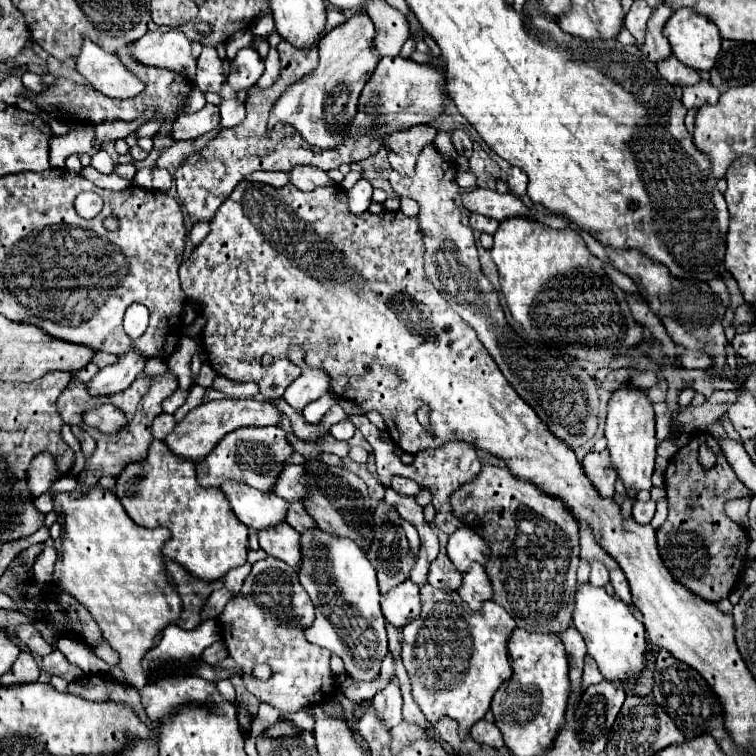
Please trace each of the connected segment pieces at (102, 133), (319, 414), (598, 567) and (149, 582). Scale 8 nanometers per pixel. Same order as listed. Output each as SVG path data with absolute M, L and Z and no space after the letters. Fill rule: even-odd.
M146 111L146 115L138 121L132 121L132 123L124 123L124 121L114 121L114 123L102 123L102 125L96 125L96 137L94 137L94 143L100 145L100 143L106 143L106 141L116 141L116 139L122 139L126 135L130 135L130 131L138 129L144 121L148 121L150 117L154 115L154 111Z
M328 391L328 393L322 395L320 399L312 401L310 405L306 405L306 409L302 411L302 415L304 415L304 419L310 421L310 425L318 425L318 421L324 417L324 413L326 413L332 405L336 405L336 403L338 403L338 397Z
M592 561L590 563L592 567L592 573L590 573L590 583L592 585L606 585L608 583L608 571L604 569L604 563L602 561Z
M90 487L86 495L80 491L54 493L54 511L62 515L62 537L58 561L54 567L54 583L76 597L90 611L90 615L100 625L106 643L120 653L118 665L124 669L128 685L142 689L146 679L142 677L140 659L154 647L154 641L162 629L178 623L182 615L182 599L168 579L162 557L162 547L166 541L170 541L172 533L166 527L146 529L136 525L126 515L114 493L102 487Z

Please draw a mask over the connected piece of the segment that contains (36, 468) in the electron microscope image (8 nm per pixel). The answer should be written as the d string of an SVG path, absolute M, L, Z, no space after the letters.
M42 453L42 455L36 455L36 459L32 459L32 465L28 469L28 487L34 497L48 491L50 485L56 481L56 477L58 473L56 473L52 455Z

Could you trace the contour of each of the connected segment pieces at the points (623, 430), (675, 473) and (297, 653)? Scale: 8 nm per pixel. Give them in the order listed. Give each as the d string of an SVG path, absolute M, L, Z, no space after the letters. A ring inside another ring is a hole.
M620 385L608 405L608 417L604 435L608 441L608 451L612 465L616 467L618 479L624 483L626 489L634 489L636 493L652 489L652 473L654 473L654 459L656 459L656 437L654 437L654 411L648 397L630 385Z
M696 433L692 435L690 443L670 459L666 469L666 493L668 519L656 531L660 557L666 569L680 585L684 585L692 593L698 593L700 599L712 603L726 599L740 579L740 569L746 561L746 547L750 541L746 531L724 513L724 505L732 499L750 499L748 487L734 475L718 443L710 435ZM702 443L708 445L708 449L716 455L716 465L710 469L704 469L698 461L698 449ZM690 491L696 491L700 497L694 509L686 503ZM680 535L694 539L688 543L676 541Z
M266 557L258 563L254 563L252 573L246 577L240 593L228 601L228 605L220 613L218 621L220 621L220 631L222 631L222 639L228 647L228 653L236 661L238 669L242 671L246 689L252 695L256 695L258 701L276 707L280 713L296 713L296 711L320 705L322 701L330 699L336 693L338 685L336 685L334 673L330 669L330 651L308 643L304 637L304 629L308 629L314 621L314 605L298 581L296 569L290 567L288 563L274 559L274 557ZM258 663L270 665L272 677L268 681L252 679L252 669Z

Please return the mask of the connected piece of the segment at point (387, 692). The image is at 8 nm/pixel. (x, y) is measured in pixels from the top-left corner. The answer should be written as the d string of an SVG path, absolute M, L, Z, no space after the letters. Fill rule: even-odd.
M392 677L380 693L376 693L376 697L372 699L372 705L376 707L376 711L380 713L380 719L384 719L388 727L394 727L402 721L402 711L400 711L402 693L400 693L400 685L396 677Z

